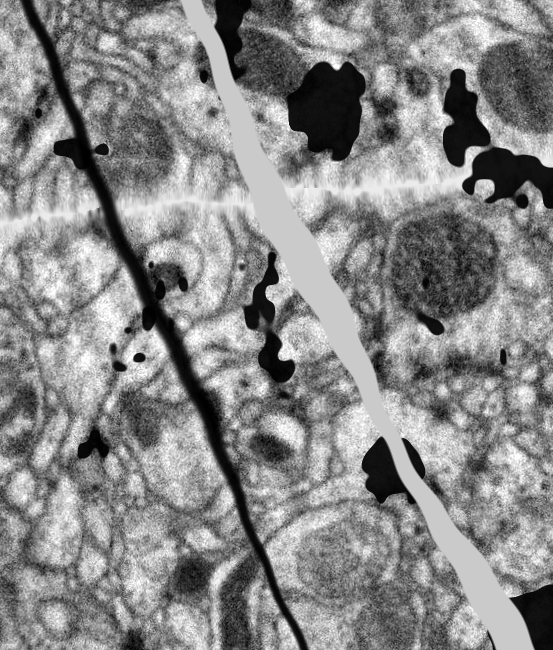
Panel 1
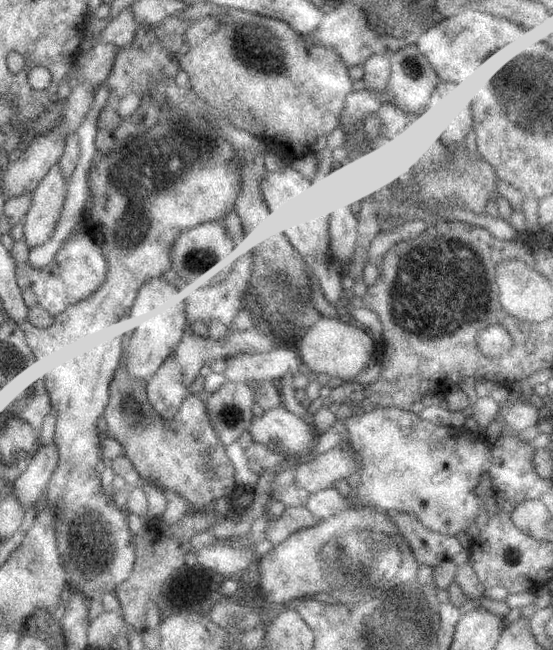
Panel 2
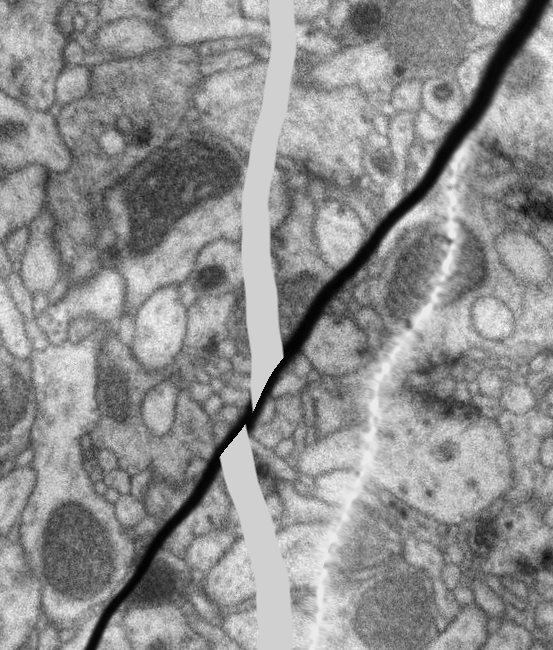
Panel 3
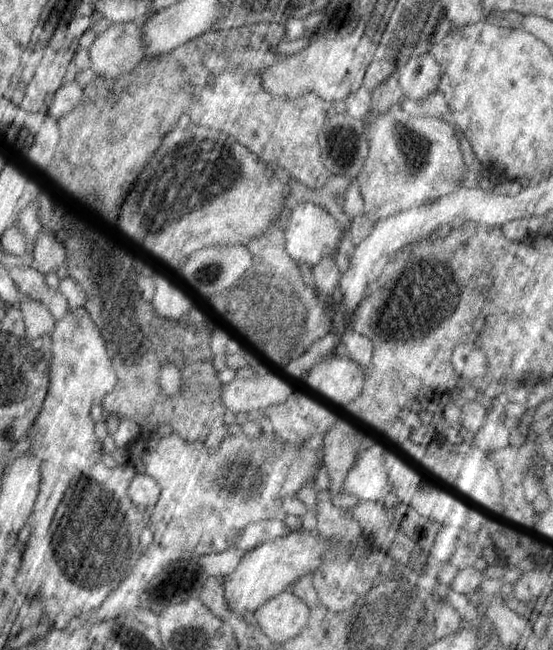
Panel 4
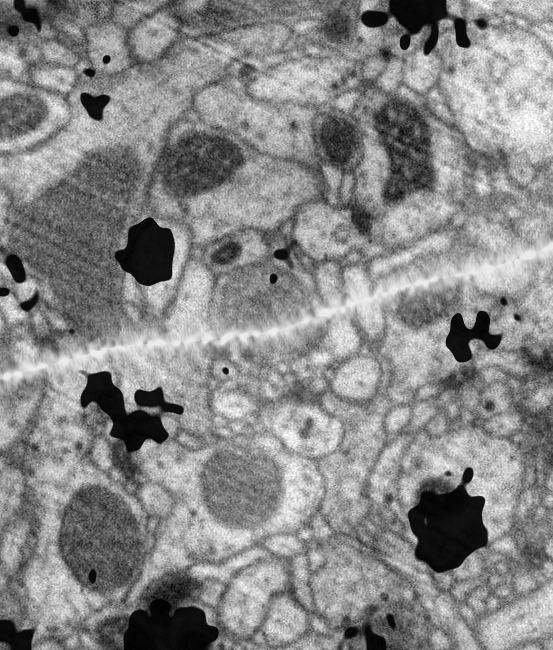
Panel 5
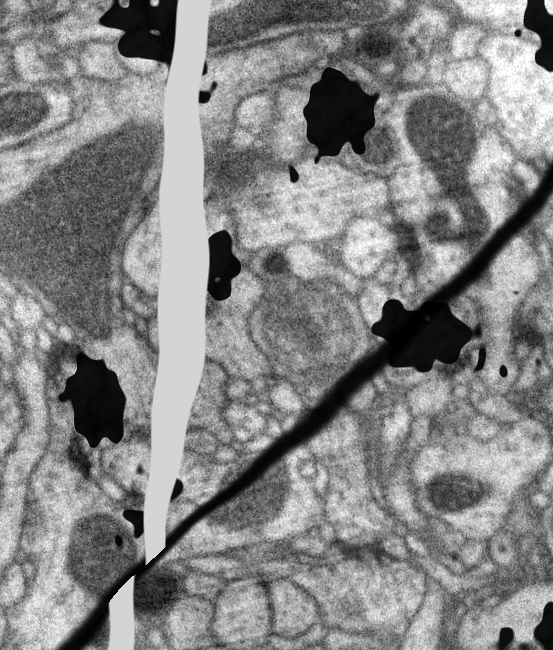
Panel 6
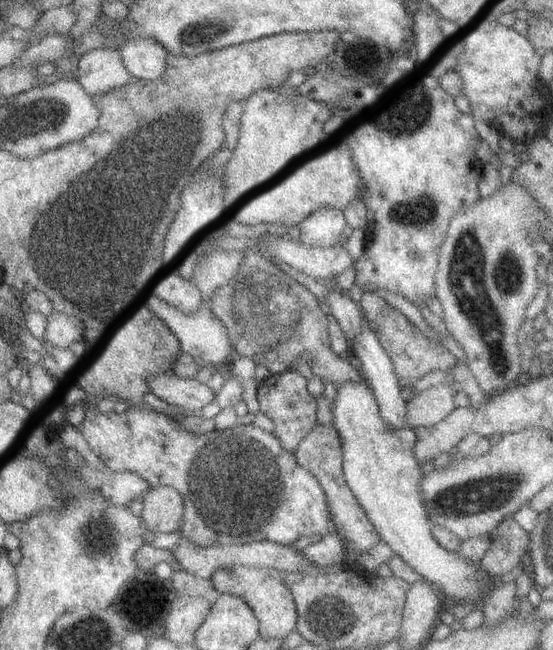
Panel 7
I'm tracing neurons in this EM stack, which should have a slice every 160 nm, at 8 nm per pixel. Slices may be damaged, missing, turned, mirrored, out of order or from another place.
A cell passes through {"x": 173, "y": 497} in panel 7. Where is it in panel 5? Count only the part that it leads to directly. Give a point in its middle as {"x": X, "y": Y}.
{"x": 156, "y": 502}

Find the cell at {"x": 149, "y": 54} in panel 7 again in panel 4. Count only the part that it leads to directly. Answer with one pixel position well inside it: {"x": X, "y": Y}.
{"x": 165, "y": 30}

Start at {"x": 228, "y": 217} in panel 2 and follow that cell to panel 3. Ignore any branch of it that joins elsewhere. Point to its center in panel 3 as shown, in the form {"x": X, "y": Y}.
{"x": 206, "y": 320}

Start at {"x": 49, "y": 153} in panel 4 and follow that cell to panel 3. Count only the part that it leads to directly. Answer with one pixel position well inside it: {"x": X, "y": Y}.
{"x": 3, "y": 133}

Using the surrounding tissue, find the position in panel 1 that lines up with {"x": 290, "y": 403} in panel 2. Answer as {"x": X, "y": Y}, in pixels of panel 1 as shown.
{"x": 267, "y": 404}

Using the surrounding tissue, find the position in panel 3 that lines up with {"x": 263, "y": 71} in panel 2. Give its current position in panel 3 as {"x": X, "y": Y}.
{"x": 297, "y": 102}

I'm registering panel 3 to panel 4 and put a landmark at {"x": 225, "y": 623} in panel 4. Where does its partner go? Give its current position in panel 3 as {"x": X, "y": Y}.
{"x": 196, "y": 632}

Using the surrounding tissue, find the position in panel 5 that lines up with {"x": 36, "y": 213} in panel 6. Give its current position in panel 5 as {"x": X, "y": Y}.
{"x": 49, "y": 212}

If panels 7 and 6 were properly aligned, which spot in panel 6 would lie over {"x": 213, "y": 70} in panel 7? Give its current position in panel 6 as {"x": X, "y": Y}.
{"x": 231, "y": 71}

